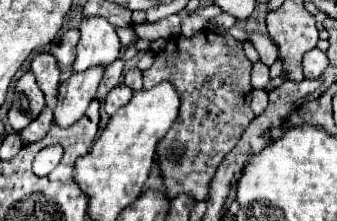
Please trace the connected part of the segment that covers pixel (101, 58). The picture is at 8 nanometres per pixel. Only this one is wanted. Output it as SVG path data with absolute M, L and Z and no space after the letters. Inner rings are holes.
M101 16L83 18L81 40L77 44L77 60L73 62L73 72L83 72L97 64L111 64L117 60L121 42L113 24Z

